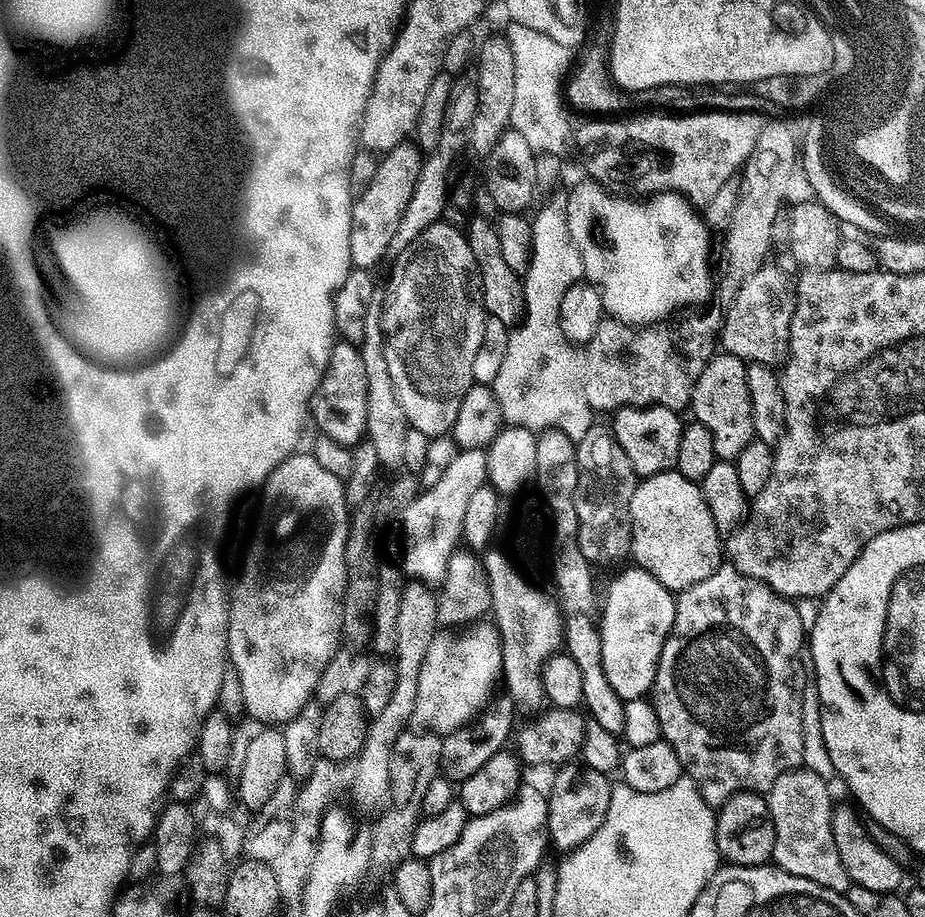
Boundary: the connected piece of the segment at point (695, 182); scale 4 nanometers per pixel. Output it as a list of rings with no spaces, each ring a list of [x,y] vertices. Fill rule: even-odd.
[[[697,110],[691,114],[632,114],[627,118],[592,118],[585,126],[584,156],[588,159],[587,175],[600,182],[607,170],[612,176],[628,176],[632,172],[632,188],[636,194],[679,192],[693,205],[703,206],[728,180],[743,169],[744,163],[758,142],[758,134],[766,120],[758,112],[730,112],[727,110]],[[632,148],[636,148],[637,164],[632,168]]]

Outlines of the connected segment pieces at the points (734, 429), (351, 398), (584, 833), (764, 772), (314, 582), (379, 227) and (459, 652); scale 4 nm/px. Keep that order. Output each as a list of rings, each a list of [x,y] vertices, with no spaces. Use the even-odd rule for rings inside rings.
[[[713,355],[702,370],[692,391],[690,412],[696,415],[693,416],[695,423],[706,426],[706,430],[710,430],[710,438],[714,438],[717,460],[735,462],[738,454],[746,450],[746,446],[756,434],[754,414],[750,410],[750,390],[746,386],[747,369],[748,364],[737,356]]]
[[[347,342],[335,343],[328,366],[320,380],[320,387],[312,397],[310,416],[320,427],[320,436],[329,436],[343,448],[355,448],[365,439],[368,431],[368,407],[366,406],[366,362],[362,362],[359,347]]]
[[[569,762],[559,769],[552,780],[548,797],[548,839],[553,845],[571,850],[577,844],[584,844],[602,826],[606,810],[610,810],[610,794],[613,781],[605,773],[585,768],[583,763]]]
[[[731,562],[721,563],[719,568],[710,574],[710,578],[702,578],[694,586],[676,596],[676,613],[674,626],[662,646],[662,654],[658,658],[658,670],[652,683],[650,699],[658,714],[660,734],[667,744],[678,754],[678,762],[683,775],[689,776],[696,784],[706,803],[719,806],[726,803],[735,792],[758,792],[766,794],[772,783],[791,768],[803,765],[802,758],[802,698],[806,687],[804,663],[800,653],[806,648],[806,629],[802,626],[802,618],[798,618],[795,603],[789,597],[780,596],[766,582],[758,582],[758,578],[750,578],[742,574]]]
[[[293,454],[270,473],[262,485],[264,492],[264,513],[260,516],[260,529],[252,536],[248,544],[248,557],[244,560],[244,569],[240,572],[240,589],[235,589],[234,599],[230,604],[230,619],[228,622],[228,658],[230,668],[237,672],[238,682],[242,684],[245,713],[260,726],[283,726],[289,724],[316,695],[316,687],[322,672],[342,648],[340,631],[344,628],[346,613],[344,610],[344,591],[346,590],[346,542],[348,541],[348,526],[350,509],[344,493],[344,481],[339,480],[330,470],[325,470],[316,460],[315,455],[300,456]]]
[[[405,142],[394,146],[379,157],[379,164],[369,185],[361,196],[355,197],[352,206],[352,229],[350,230],[350,256],[352,258],[353,268],[362,268],[365,270],[375,269],[375,264],[383,256],[389,255],[388,247],[398,234],[398,226],[402,222],[402,214],[406,214],[406,206],[410,206],[410,194],[414,194],[414,186],[418,182],[418,174],[422,163],[422,153],[415,143]]]
[[[477,622],[459,631],[437,631],[418,674],[418,702],[414,702],[413,721],[431,734],[447,734],[471,724],[488,707],[494,696],[492,691],[496,684],[498,688],[503,675],[502,641],[495,623]]]

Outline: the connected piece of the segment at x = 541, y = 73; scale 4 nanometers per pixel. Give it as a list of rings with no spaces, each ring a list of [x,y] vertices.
[[[509,23],[506,35],[514,53],[514,114],[511,131],[522,134],[532,151],[546,156],[565,155],[572,140],[572,120],[566,107],[566,77],[574,64],[574,56],[562,42],[530,30],[530,26]]]

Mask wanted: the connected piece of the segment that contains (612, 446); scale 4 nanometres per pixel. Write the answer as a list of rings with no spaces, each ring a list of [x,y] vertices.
[[[596,422],[590,430],[586,430],[581,440],[576,441],[576,461],[578,486],[574,490],[574,511],[578,513],[578,546],[582,550],[582,558],[586,558],[593,566],[616,564],[624,559],[627,561],[632,550],[630,498],[634,498],[638,477],[634,466],[630,466],[630,458],[626,458],[626,450],[622,450],[618,438],[607,423]]]

